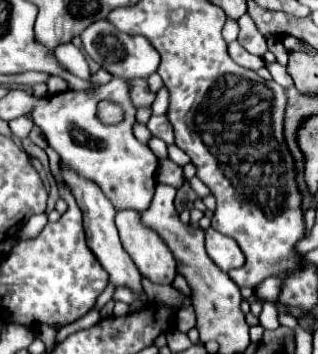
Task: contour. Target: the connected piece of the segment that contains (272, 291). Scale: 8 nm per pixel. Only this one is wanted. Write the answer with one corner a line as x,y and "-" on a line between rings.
267,278
265,282
261,282
261,284
255,288
255,294
257,294
261,300
277,300
279,286
281,286
281,278

